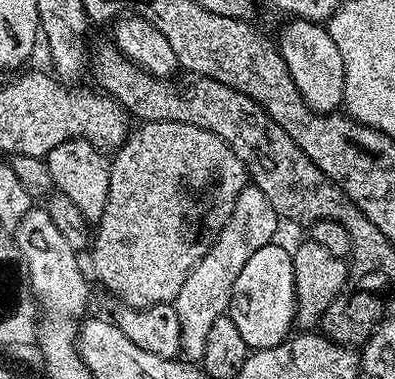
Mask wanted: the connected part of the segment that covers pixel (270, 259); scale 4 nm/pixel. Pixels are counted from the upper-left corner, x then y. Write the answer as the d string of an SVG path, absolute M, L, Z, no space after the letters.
M268 243L264 251L252 255L249 266L243 269L233 286L233 301L229 315L250 349L279 345L284 339L290 338L295 327L297 302L293 256L288 250L281 251L279 243Z

